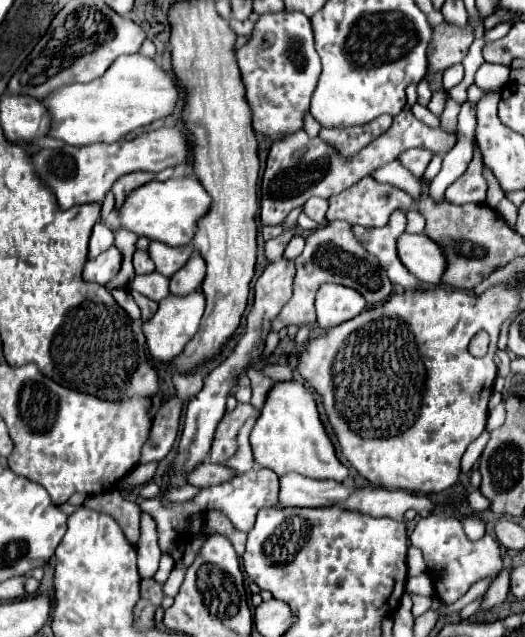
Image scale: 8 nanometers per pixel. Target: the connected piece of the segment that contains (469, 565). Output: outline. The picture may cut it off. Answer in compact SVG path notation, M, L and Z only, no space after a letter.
M464 485L452 487L452 491L444 497L440 507L434 509L428 517L420 519L410 535L410 543L424 553L424 563L426 563L428 573L432 567L434 589L436 589L438 599L444 605L452 605L454 601L458 601L476 581L496 579L504 569L502 551L500 551L500 545L494 537L484 535L478 541L466 539L462 525L460 525L460 519L454 513L464 503L464 499L466 499L466 487Z

